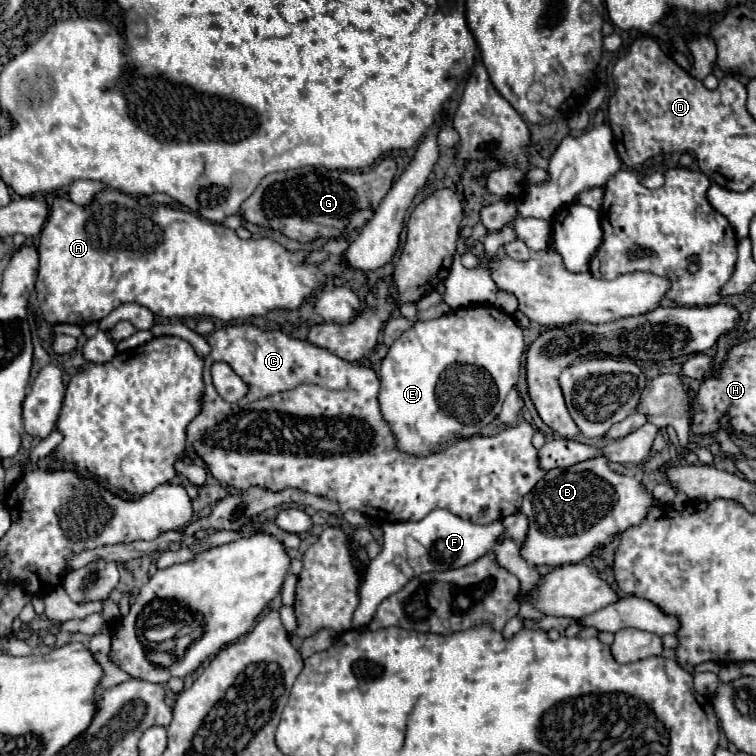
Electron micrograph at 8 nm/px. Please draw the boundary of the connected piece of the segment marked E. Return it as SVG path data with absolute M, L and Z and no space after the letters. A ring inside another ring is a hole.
M491 304L457 308L441 318L417 322L413 328L405 330L389 348L379 372L381 412L397 436L399 448L415 456L427 456L445 450L459 438L479 434L497 418L507 392L517 384L523 352L525 342L521 328L511 314ZM483 370L493 378L493 384L487 384Z

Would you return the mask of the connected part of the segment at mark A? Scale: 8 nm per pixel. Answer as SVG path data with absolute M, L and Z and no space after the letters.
M107 188L107 192L101 192L93 198L93 202L89 206L77 206L71 200L65 198L57 198L53 202L49 220L41 232L41 240L39 240L39 278L35 282L35 292L39 288L39 308L43 312L43 318L47 324L77 324L77 326L87 326L91 322L99 322L101 318L105 318L111 310L115 310L121 304L127 302L135 302L141 304L145 308L149 308L155 316L159 318L183 318L183 316L211 316L211 318L219 318L221 322L243 322L255 316L265 316L271 310L297 310L309 296L319 294L325 288L325 278L327 276L343 276L341 270L341 254L331 254L327 256L323 262L319 264L305 264L305 258L309 256L309 252L305 250L287 250L283 248L279 242L271 240L271 238L249 238L243 240L235 234L235 230L223 228L221 224L213 224L209 220L201 220L195 214L187 212L187 210L177 210L171 206L141 206L137 202L135 196L123 194L119 190Z

